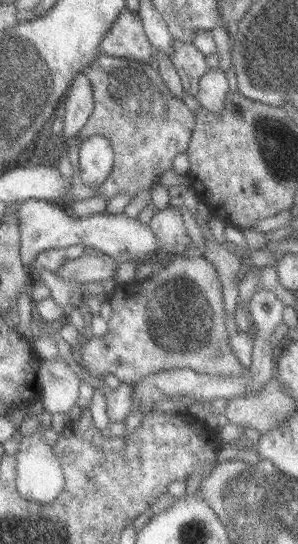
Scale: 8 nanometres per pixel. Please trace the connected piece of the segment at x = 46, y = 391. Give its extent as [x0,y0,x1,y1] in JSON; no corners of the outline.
[37,356,81,414]

